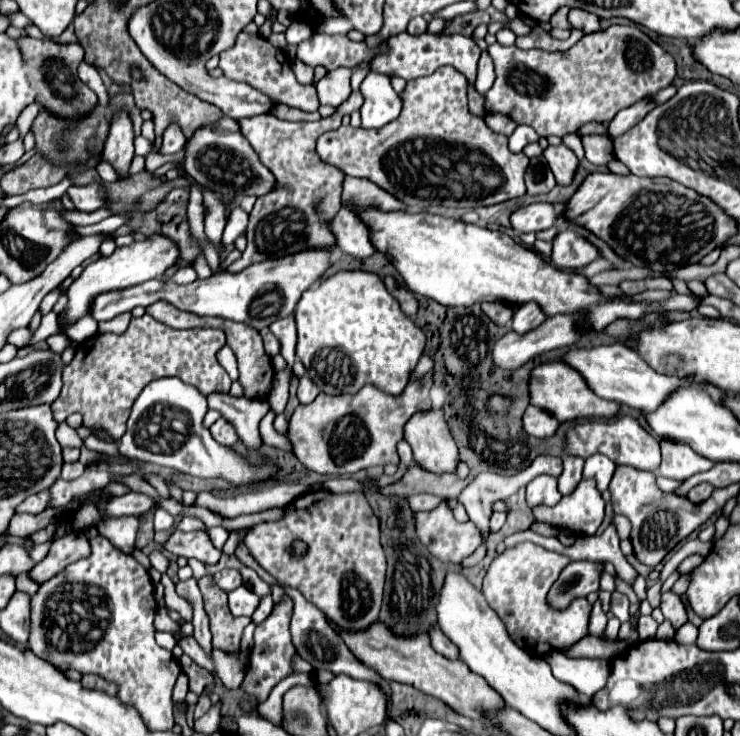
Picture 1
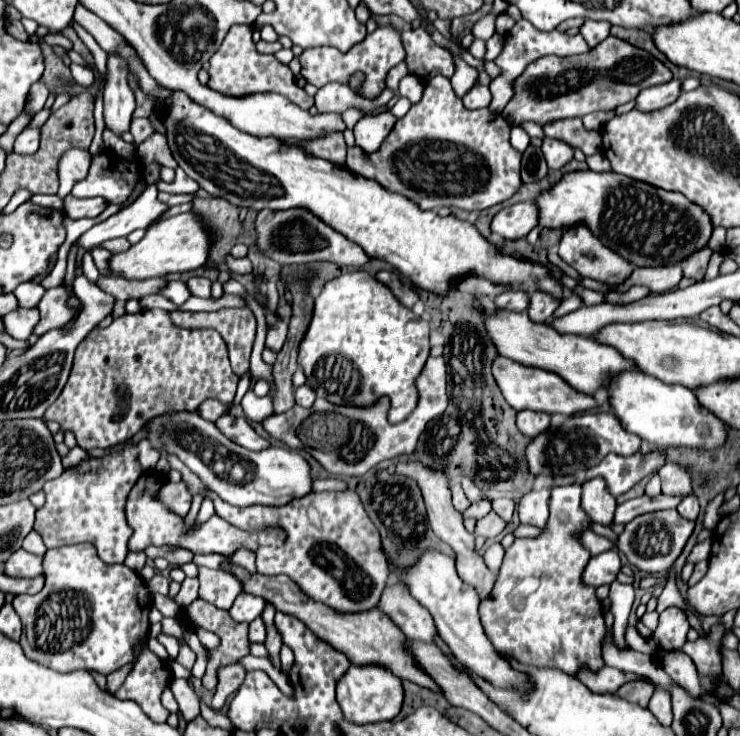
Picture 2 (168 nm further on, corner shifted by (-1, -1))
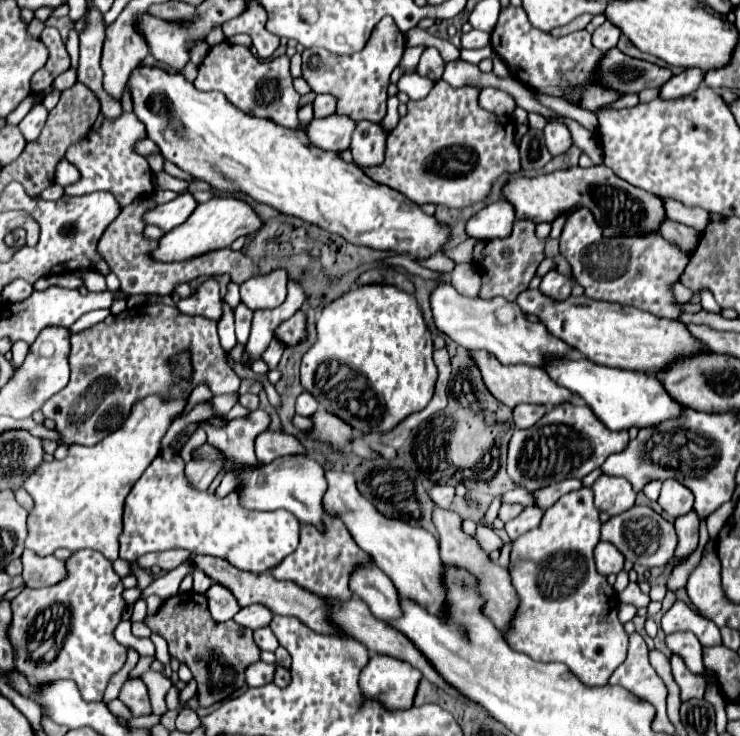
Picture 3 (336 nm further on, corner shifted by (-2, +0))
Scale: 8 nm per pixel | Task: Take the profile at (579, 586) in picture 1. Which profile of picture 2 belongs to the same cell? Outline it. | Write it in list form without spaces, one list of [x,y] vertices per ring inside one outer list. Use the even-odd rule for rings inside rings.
[[[603,551],[589,559],[583,573],[583,581],[585,585],[593,585],[593,587],[613,583],[617,579],[619,569],[621,569],[621,561],[617,551]]]

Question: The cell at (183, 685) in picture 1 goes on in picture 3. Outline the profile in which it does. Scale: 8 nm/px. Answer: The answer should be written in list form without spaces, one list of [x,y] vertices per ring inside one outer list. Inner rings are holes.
[[[148,670],[146,674],[142,674],[142,680],[150,686],[150,698],[152,698],[152,714],[164,714],[166,708],[166,694],[172,688],[172,680],[164,674],[164,672],[154,672]]]

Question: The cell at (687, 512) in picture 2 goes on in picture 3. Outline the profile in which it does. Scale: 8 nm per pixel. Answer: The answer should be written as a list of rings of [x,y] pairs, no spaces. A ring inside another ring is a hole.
[[[690,510],[690,512],[686,512],[674,520],[676,534],[678,534],[678,550],[676,550],[678,558],[688,556],[690,552],[696,550],[696,546],[698,546],[698,524],[700,524],[700,518],[698,518],[696,510]]]

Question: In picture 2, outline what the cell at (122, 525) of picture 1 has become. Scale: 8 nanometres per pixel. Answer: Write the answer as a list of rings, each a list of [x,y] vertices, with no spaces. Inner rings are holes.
[[[125,441],[123,449],[111,449],[99,459],[85,459],[75,467],[65,469],[57,479],[47,481],[43,485],[45,505],[37,509],[35,519],[35,531],[43,537],[43,543],[53,549],[75,543],[91,543],[105,563],[123,563],[129,553],[127,541],[133,535],[125,519],[125,501],[131,487],[143,473],[137,455],[137,445]]]

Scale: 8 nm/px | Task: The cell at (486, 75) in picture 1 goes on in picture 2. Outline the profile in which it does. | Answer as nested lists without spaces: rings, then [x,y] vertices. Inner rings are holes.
[[[519,19],[509,33],[505,33],[505,45],[503,45],[503,51],[501,55],[495,59],[495,63],[501,67],[501,75],[497,79],[491,81],[489,89],[491,89],[491,95],[493,95],[493,101],[489,105],[489,109],[493,113],[501,113],[503,109],[499,109],[501,105],[505,105],[509,99],[511,99],[511,79],[517,79],[523,69],[527,67],[527,63],[533,63],[535,59],[539,57],[545,57],[545,55],[557,55],[557,57],[565,57],[565,55],[575,55],[575,53],[585,53],[589,51],[589,45],[585,43],[583,35],[577,33],[577,35],[569,35],[569,33],[559,33],[559,31],[551,31],[551,33],[545,33],[545,31],[539,31],[535,29],[529,21],[525,19]]]

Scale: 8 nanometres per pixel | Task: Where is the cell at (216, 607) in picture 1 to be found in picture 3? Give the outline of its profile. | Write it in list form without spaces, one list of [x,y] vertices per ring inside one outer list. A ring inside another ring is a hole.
[[[196,592],[168,598],[160,606],[158,614],[146,618],[146,624],[166,638],[170,654],[180,662],[186,662],[186,666],[192,670],[198,682],[200,706],[212,706],[230,698],[244,686],[244,668],[260,660],[260,648],[252,640],[252,630],[246,630],[234,620],[216,622],[210,616],[206,598]]]

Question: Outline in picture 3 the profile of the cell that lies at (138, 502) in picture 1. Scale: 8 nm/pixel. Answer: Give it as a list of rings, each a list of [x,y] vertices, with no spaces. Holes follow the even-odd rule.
[[[190,460],[186,464],[186,480],[192,484],[192,488],[196,490],[206,490],[212,480],[216,478],[220,470],[220,464],[218,462],[204,462],[204,460]]]

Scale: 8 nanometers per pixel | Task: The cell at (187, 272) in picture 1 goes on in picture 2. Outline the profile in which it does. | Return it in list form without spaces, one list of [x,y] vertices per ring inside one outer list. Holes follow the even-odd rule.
[[[191,277],[187,281],[187,287],[191,287],[193,297],[201,297],[201,299],[211,297],[211,281],[207,277]]]

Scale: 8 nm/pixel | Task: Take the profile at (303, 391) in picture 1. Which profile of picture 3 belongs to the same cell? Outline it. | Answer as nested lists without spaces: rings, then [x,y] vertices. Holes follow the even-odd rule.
[[[304,390],[304,392],[298,396],[298,400],[296,400],[296,414],[300,414],[300,416],[310,416],[310,414],[314,414],[316,410],[318,410],[316,398]]]

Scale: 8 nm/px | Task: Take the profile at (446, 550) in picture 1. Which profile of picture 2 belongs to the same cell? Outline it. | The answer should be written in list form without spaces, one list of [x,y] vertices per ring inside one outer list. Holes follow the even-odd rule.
[[[491,511],[489,515],[485,515],[483,519],[477,521],[475,535],[483,535],[485,539],[491,539],[491,537],[497,537],[505,529],[505,525],[507,523],[495,511]]]

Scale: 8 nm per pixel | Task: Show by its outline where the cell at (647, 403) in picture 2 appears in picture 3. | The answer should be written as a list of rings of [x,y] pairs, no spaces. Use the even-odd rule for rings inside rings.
[[[586,358],[564,362],[564,366],[548,366],[546,372],[556,384],[568,388],[572,394],[578,394],[610,430],[630,430],[632,426],[636,426],[638,430],[646,426],[652,428],[670,418],[680,418],[686,410],[686,406],[676,402],[664,390],[660,378],[652,374],[602,366]]]

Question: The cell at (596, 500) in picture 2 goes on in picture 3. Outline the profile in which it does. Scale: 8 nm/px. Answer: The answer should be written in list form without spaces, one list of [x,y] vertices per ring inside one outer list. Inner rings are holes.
[[[602,474],[594,484],[594,504],[600,512],[606,512],[608,516],[618,516],[634,506],[636,492],[624,478],[606,476]]]

